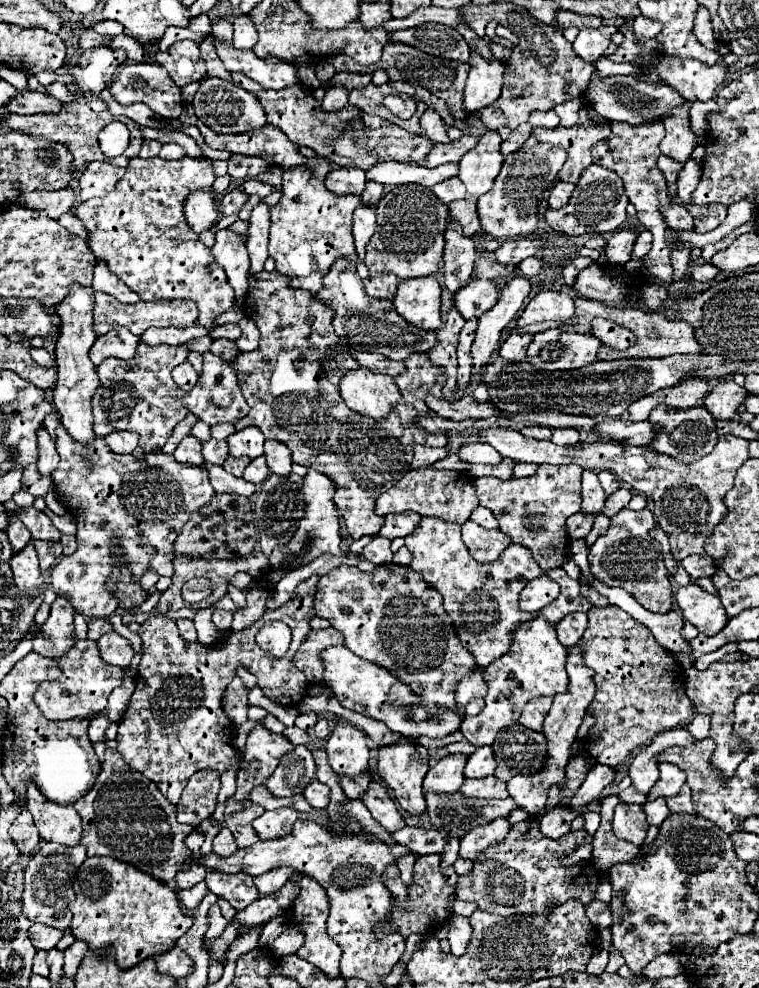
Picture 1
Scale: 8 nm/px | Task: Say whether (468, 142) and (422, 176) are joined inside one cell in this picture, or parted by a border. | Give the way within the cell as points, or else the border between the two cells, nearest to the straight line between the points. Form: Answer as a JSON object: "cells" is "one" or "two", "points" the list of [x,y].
{"cells":"two","points":[[416,163],[421,167],[426,167],[429,169],[440,167],[441,165],[446,163],[458,163]]}

